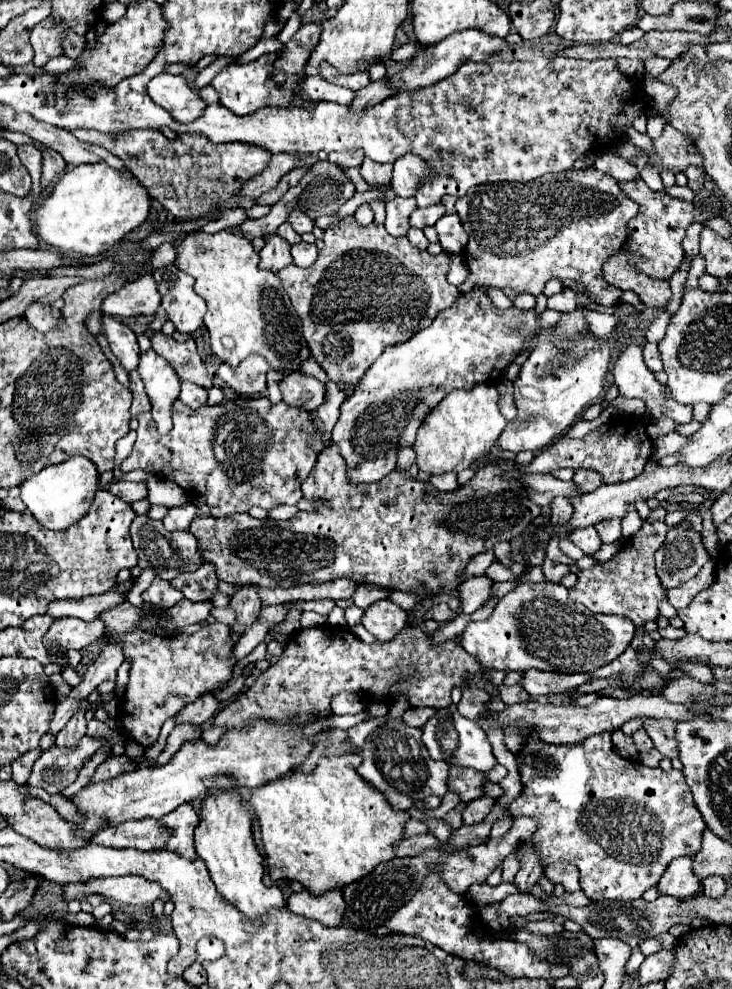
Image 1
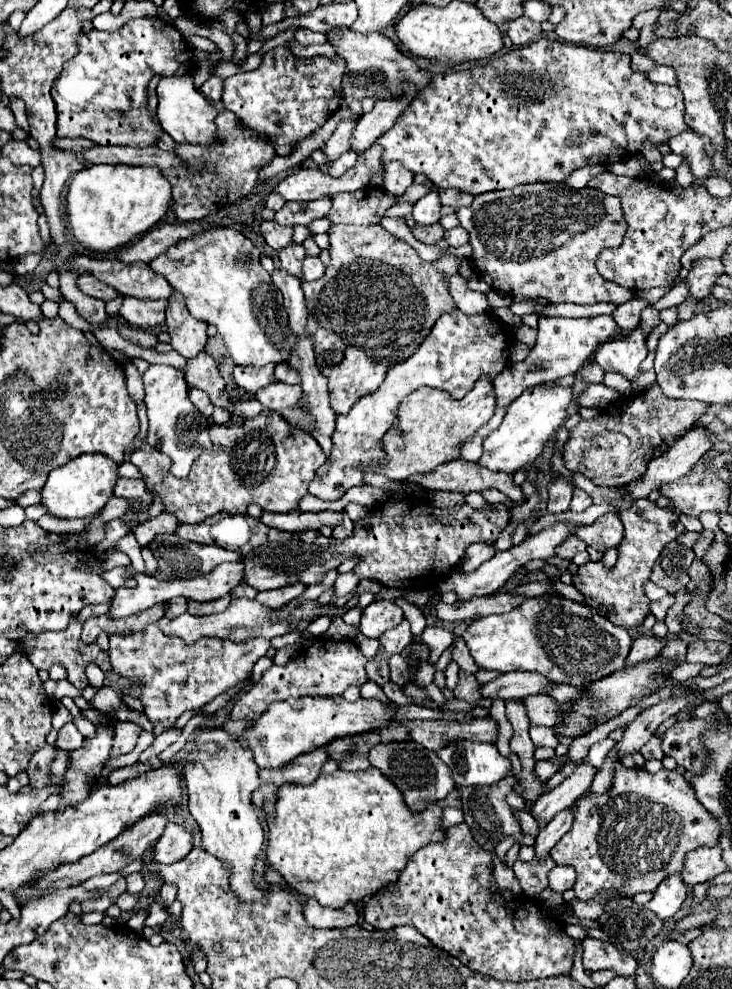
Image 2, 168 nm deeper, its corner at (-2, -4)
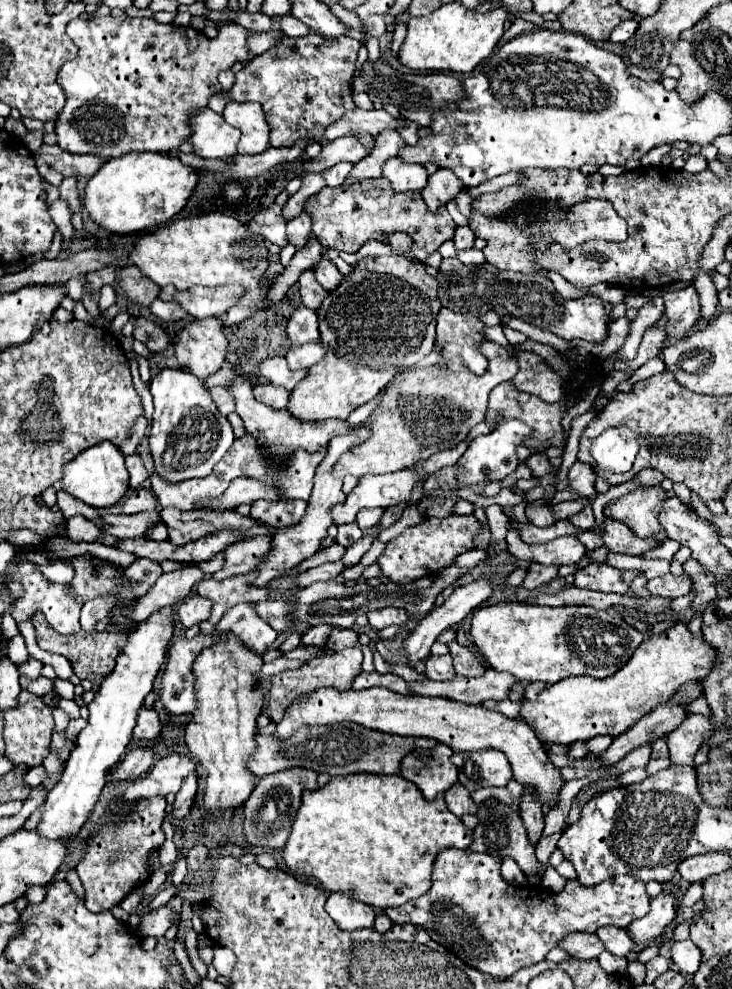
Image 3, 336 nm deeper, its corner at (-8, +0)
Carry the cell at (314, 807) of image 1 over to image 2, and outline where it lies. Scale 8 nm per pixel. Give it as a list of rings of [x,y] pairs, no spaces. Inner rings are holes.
[[[370,766],[368,770],[362,772],[348,772],[348,770],[336,770],[332,774],[320,774],[316,778],[316,782],[308,784],[308,786],[300,786],[300,784],[284,784],[280,786],[280,790],[276,790],[276,802],[274,802],[274,812],[268,816],[268,862],[270,866],[286,880],[286,884],[296,890],[298,894],[306,896],[306,898],[316,898],[320,902],[320,906],[330,906],[330,908],[340,908],[346,902],[360,902],[362,898],[378,892],[380,888],[386,888],[388,884],[398,880],[398,874],[404,870],[406,862],[412,858],[412,854],[416,850],[420,850],[426,842],[440,842],[440,838],[444,838],[444,830],[440,828],[440,816],[442,816],[442,808],[438,804],[430,804],[424,812],[410,812],[408,806],[404,804],[404,798],[400,794],[400,790],[384,776],[380,774],[380,770],[376,770],[374,766]]]

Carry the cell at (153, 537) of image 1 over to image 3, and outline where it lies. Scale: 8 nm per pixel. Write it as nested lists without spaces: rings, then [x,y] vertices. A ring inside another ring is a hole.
[[[258,536],[258,538],[250,538],[250,540],[236,542],[232,546],[226,546],[224,568],[216,572],[214,578],[224,580],[228,576],[238,576],[254,570],[260,564],[258,558],[264,558],[266,554],[270,554],[270,546],[272,546],[270,536]]]

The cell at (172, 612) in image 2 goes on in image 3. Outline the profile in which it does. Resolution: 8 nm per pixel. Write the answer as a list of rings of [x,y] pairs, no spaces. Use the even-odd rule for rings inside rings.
[[[194,594],[190,598],[186,598],[182,602],[182,606],[178,608],[178,620],[182,622],[182,626],[192,626],[192,624],[200,624],[204,620],[210,618],[210,608],[212,608],[212,602]]]

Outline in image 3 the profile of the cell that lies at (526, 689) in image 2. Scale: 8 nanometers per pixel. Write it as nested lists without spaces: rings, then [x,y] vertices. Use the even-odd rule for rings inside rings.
[[[488,668],[478,678],[458,678],[446,682],[434,682],[434,680],[420,680],[410,682],[408,690],[416,696],[442,696],[450,700],[458,700],[464,704],[482,704],[486,700],[504,700],[508,698],[508,690],[516,682],[510,674],[500,674],[492,668]]]

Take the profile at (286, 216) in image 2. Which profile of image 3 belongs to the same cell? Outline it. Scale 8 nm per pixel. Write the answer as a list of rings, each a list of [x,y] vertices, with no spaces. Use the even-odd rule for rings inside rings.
[[[300,214],[298,218],[290,220],[286,224],[286,234],[288,234],[288,242],[296,248],[296,250],[304,250],[312,232],[310,232],[310,216],[308,214]]]

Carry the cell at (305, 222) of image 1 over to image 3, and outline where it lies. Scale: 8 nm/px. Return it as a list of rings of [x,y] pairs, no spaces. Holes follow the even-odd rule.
[[[272,204],[268,208],[262,208],[250,222],[248,228],[260,234],[264,240],[270,240],[272,244],[286,246],[286,222],[282,218],[282,208],[278,204]]]

